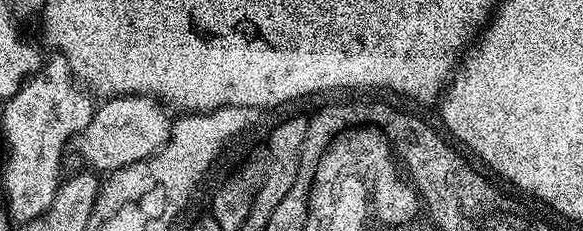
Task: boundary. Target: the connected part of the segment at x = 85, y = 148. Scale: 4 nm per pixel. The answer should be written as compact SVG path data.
M144 94L109 96L93 111L93 119L75 139L75 147L81 153L88 169L93 172L122 170L136 162L142 162L157 153L169 141L170 115L156 98Z

